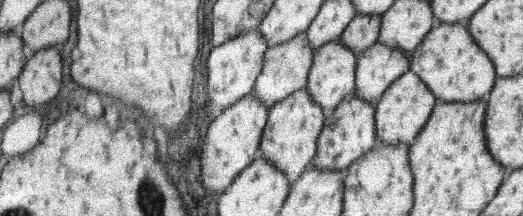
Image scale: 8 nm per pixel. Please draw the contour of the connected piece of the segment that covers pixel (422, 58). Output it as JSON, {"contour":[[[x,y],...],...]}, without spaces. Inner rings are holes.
{"contour":[[[437,22],[431,33],[414,53],[411,71],[428,85],[438,100],[454,102],[488,102],[495,86],[495,67],[486,52],[472,37],[469,28],[460,23]]]}

